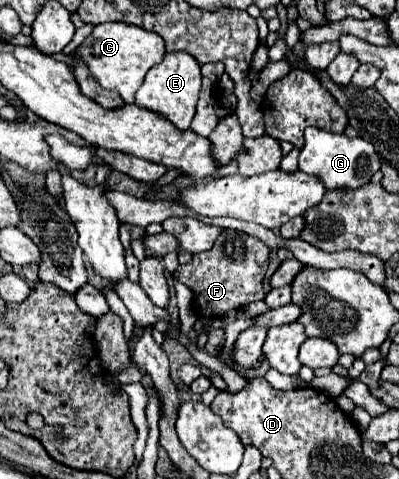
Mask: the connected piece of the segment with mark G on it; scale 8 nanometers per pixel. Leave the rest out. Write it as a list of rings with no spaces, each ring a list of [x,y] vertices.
[[[306,128],[304,132],[304,148],[300,152],[300,170],[306,174],[318,174],[328,190],[336,188],[356,188],[370,182],[370,176],[380,168],[378,154],[370,142],[356,136],[350,138],[346,134],[334,134],[322,128]]]

